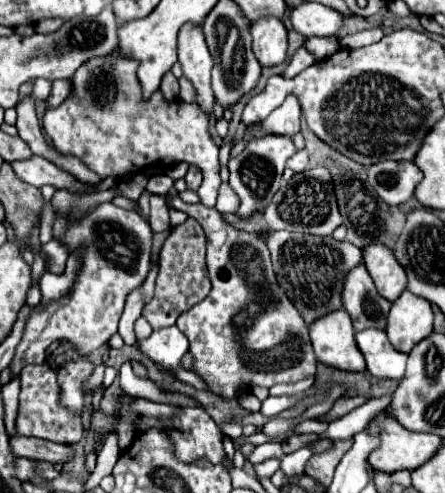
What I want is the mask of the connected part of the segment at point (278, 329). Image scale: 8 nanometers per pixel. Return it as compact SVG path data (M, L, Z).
M173 197L171 205L197 219L207 235L207 269L213 285L211 293L201 303L181 313L181 317L177 319L177 327L189 339L189 353L193 355L191 371L207 383L209 391L223 397L237 397L245 393L247 387L255 385L273 387L277 383L297 383L311 377L315 373L317 359L311 349L309 329L305 321L301 321L297 309L293 309L293 303L285 297L285 293L281 293L275 281L265 241L261 241L253 233L235 229L217 209L209 209L201 203L189 205L183 203L179 197Z

